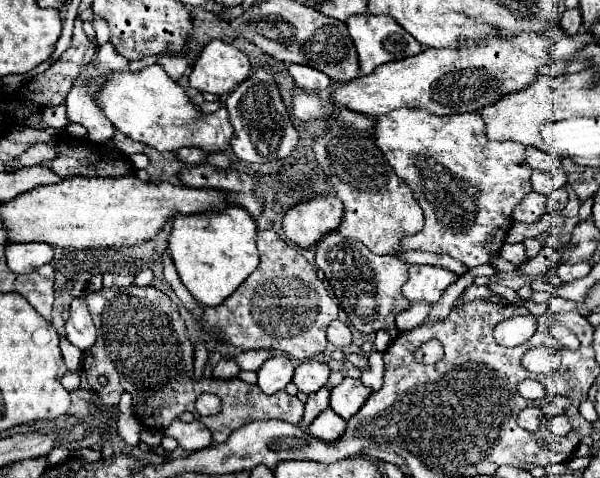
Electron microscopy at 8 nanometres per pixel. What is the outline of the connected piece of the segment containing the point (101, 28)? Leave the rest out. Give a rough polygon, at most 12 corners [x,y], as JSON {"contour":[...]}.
{"contour":[[95,16],[93,28],[99,44],[109,42],[109,26]]}

